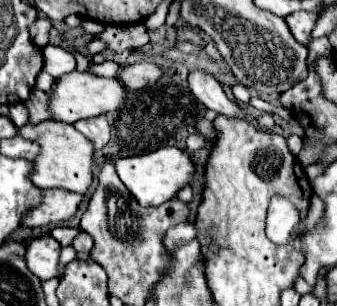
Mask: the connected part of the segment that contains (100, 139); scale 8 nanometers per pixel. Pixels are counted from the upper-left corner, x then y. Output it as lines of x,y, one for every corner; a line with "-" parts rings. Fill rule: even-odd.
106,115
92,117
92,119
80,119
74,123
74,127
94,143
96,151
102,149
111,137
111,129
108,121
106,121

